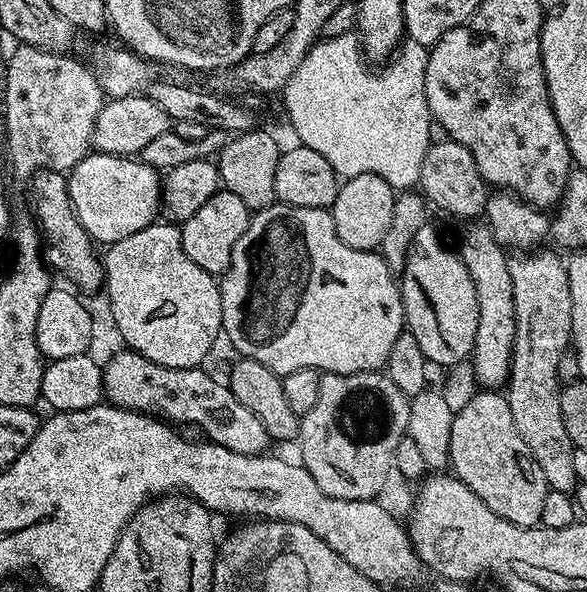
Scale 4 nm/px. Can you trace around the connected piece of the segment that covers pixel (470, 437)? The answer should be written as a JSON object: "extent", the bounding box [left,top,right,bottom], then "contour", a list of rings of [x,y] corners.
{"extent":[448,388,549,526],"contour":[[[492,388],[481,389],[479,392],[473,394],[471,400],[469,400],[462,409],[452,415],[448,457],[450,459],[451,473],[455,475],[455,477],[460,478],[466,484],[466,488],[470,488],[470,492],[474,492],[478,496],[478,500],[482,500],[482,504],[486,504],[486,508],[490,508],[494,512],[498,512],[498,516],[502,516],[506,520],[510,520],[519,526],[540,525],[542,504],[546,501],[546,496],[549,492],[548,481],[546,480],[546,476],[542,476],[542,468],[538,468],[538,460],[534,460],[534,456],[530,452],[530,448],[526,448],[526,440],[522,440],[522,436],[518,432],[518,428],[514,428],[514,416],[510,416],[510,404],[503,393],[497,392]]]}

